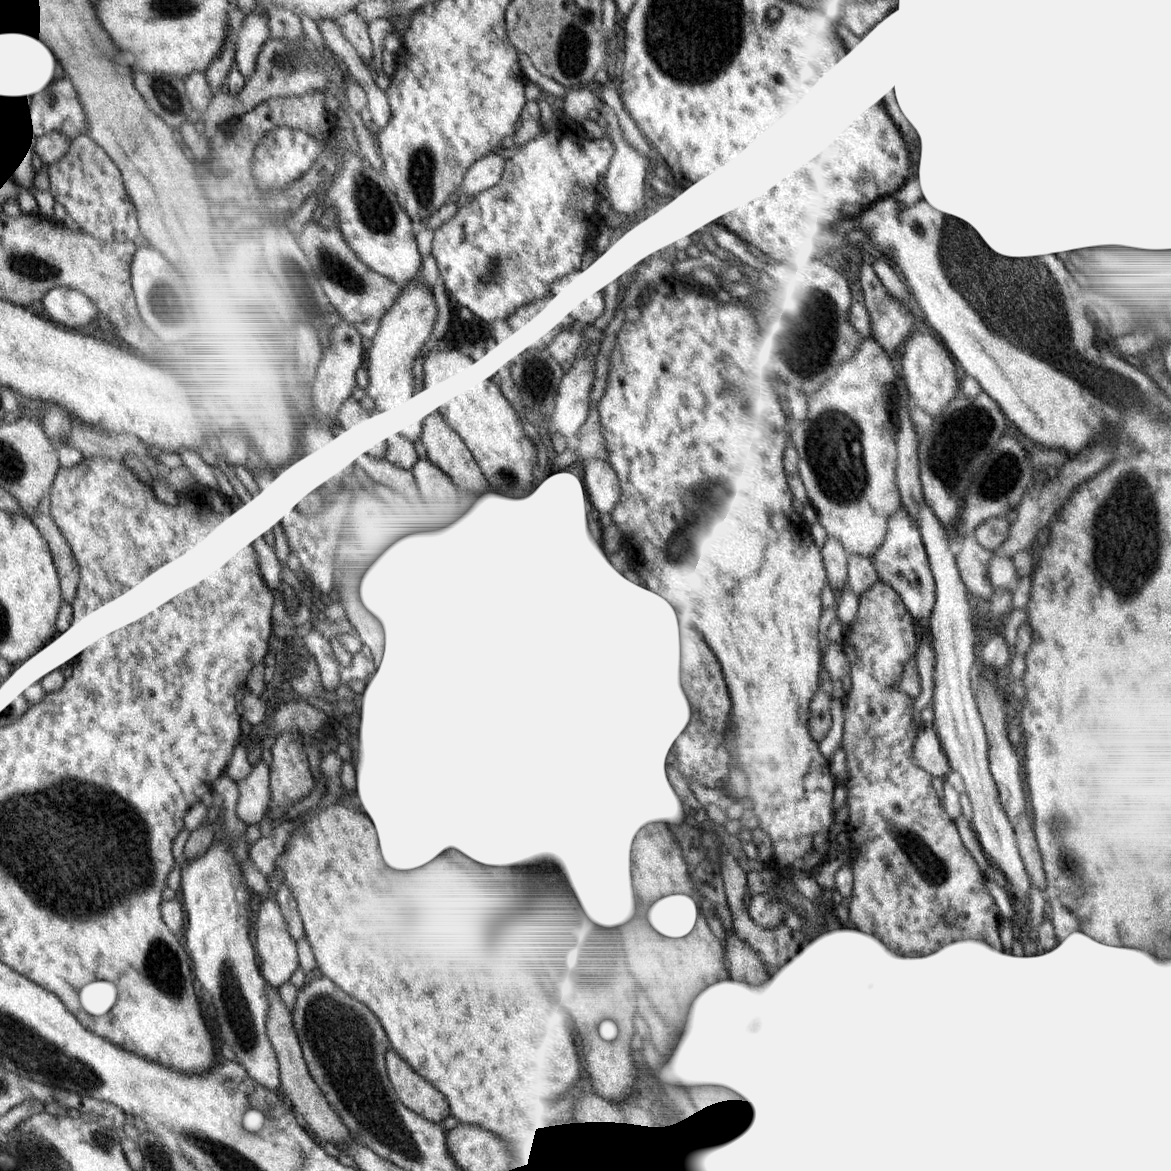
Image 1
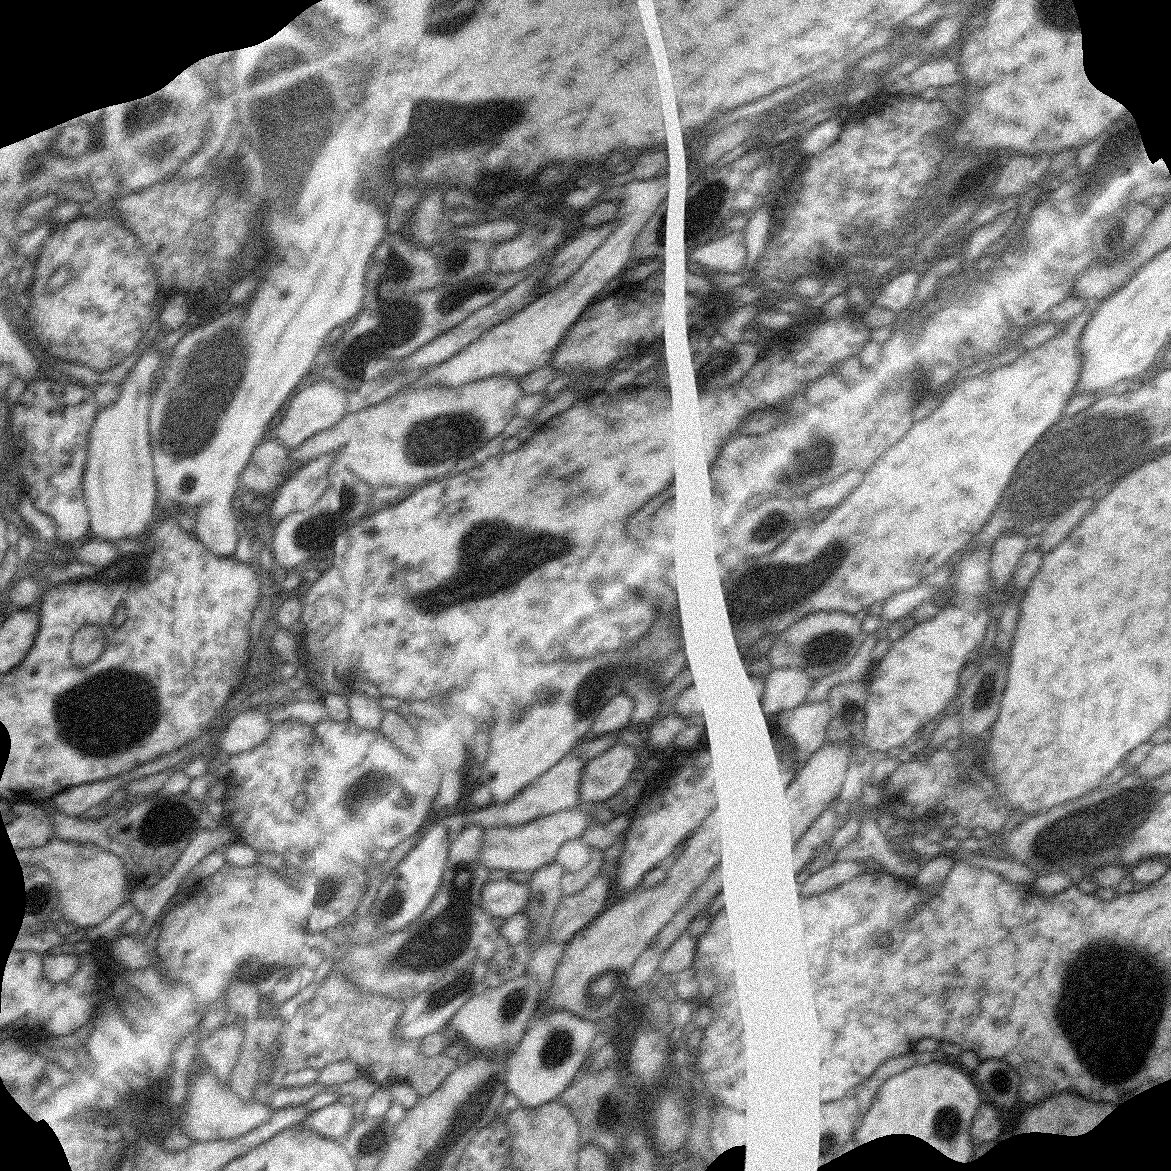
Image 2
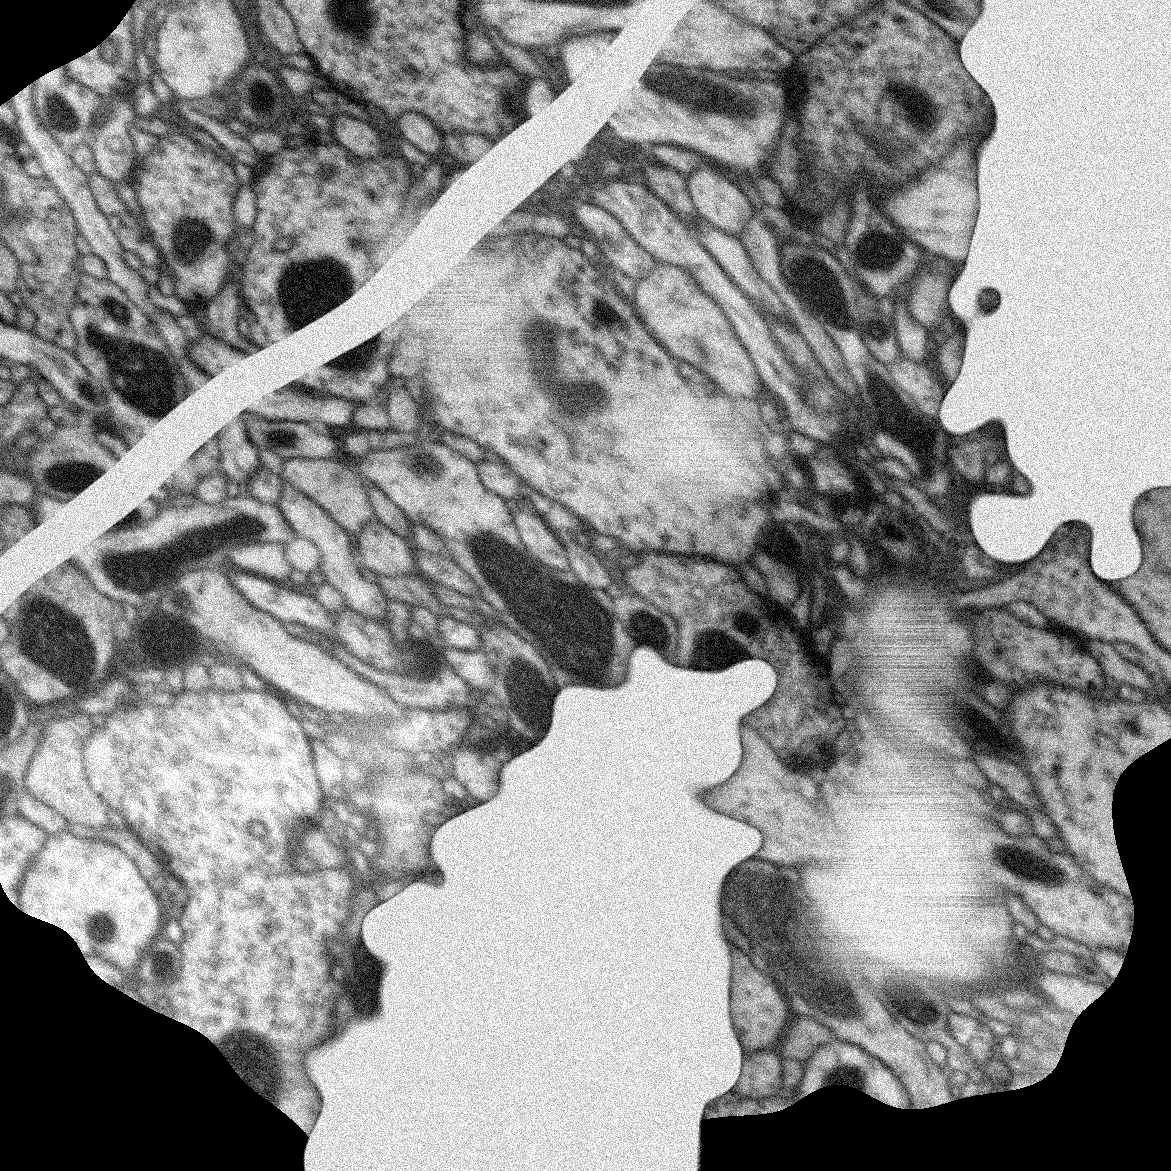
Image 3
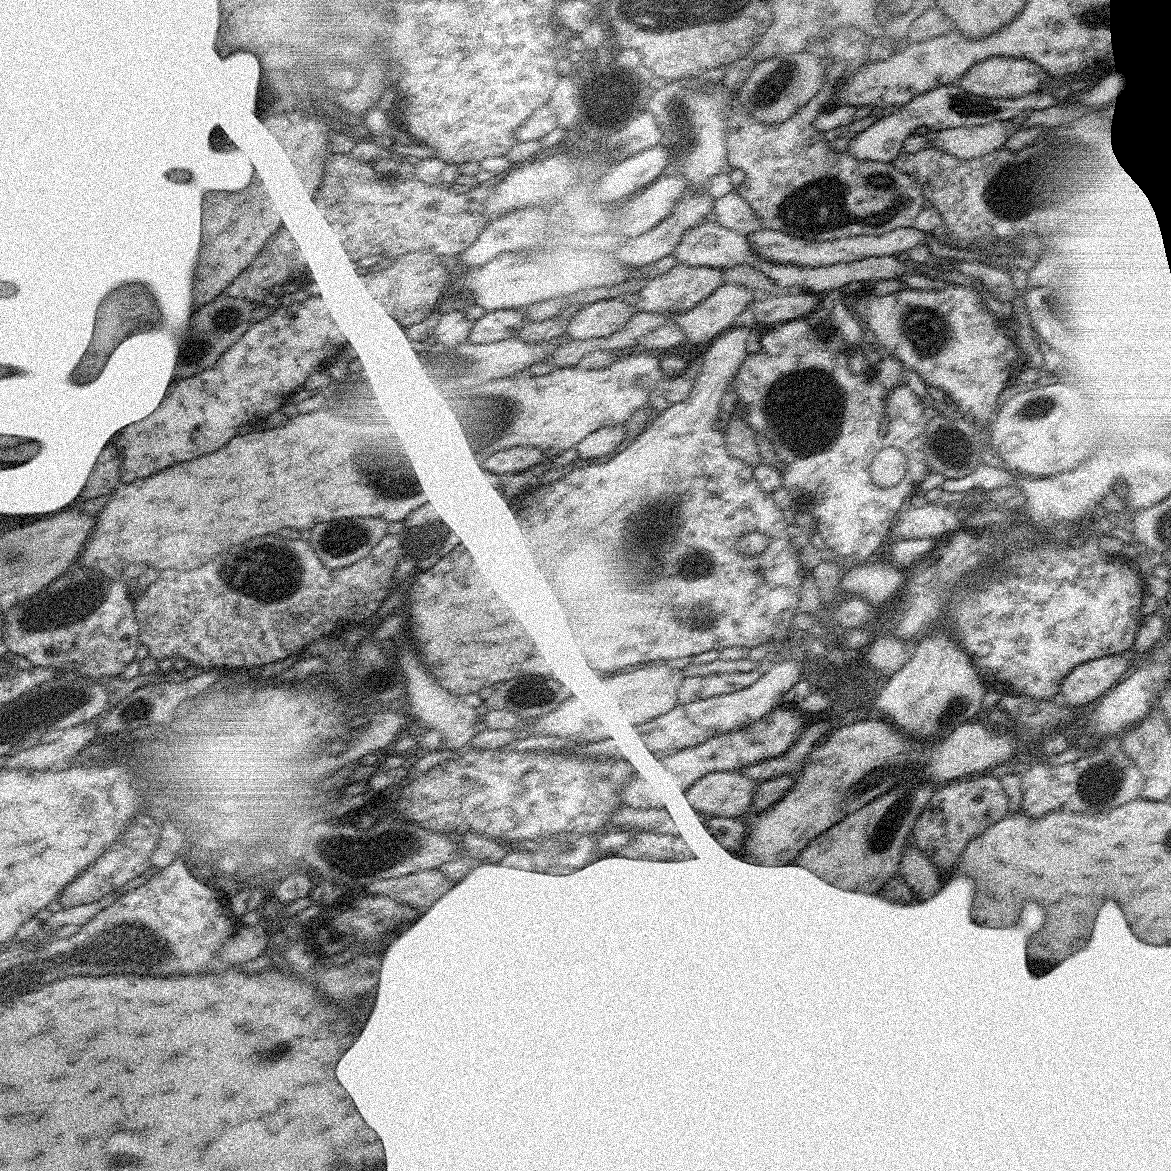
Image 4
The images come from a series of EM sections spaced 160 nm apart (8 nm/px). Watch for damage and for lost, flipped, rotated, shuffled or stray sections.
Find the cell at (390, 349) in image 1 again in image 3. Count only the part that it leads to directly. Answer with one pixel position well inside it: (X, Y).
(342, 569)

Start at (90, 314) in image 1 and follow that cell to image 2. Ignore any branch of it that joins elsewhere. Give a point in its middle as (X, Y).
(593, 1164)

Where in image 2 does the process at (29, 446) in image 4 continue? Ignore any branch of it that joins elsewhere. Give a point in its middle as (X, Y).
(1056, 532)

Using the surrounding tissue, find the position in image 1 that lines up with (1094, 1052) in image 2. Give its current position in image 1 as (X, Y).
(14, 802)

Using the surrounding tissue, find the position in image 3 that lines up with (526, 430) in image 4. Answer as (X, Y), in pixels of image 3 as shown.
(512, 549)

